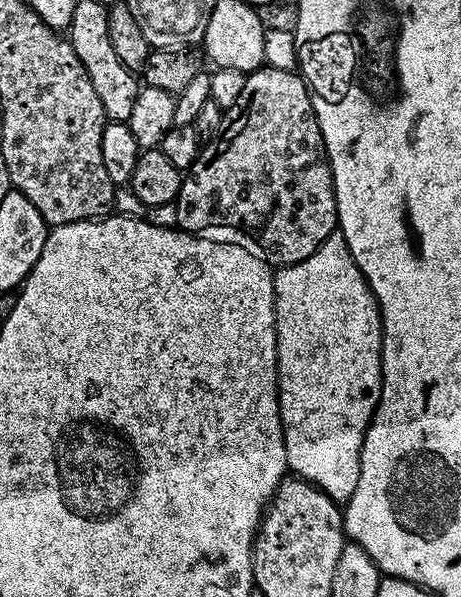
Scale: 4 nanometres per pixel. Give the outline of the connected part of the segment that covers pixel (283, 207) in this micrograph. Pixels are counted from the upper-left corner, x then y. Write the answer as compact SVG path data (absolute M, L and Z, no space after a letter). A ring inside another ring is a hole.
M262 64L245 75L239 100L225 110L219 136L208 139L201 155L184 171L175 203L176 229L200 235L212 226L242 230L257 241L256 249L273 268L284 268L307 260L338 229L337 197L333 173L325 153L323 132L313 107L313 95L300 73L281 66Z

